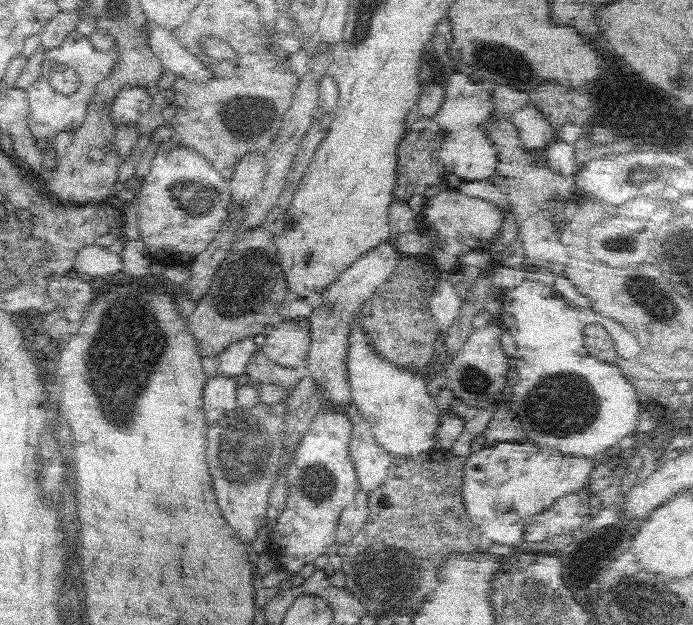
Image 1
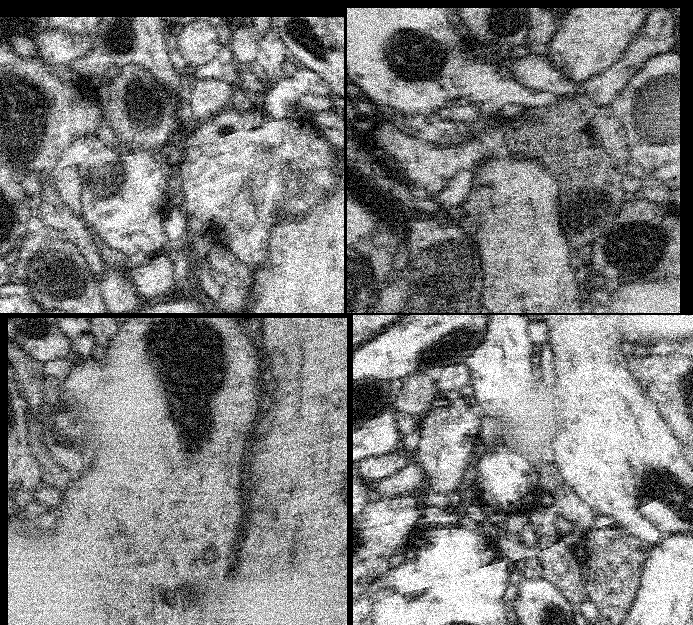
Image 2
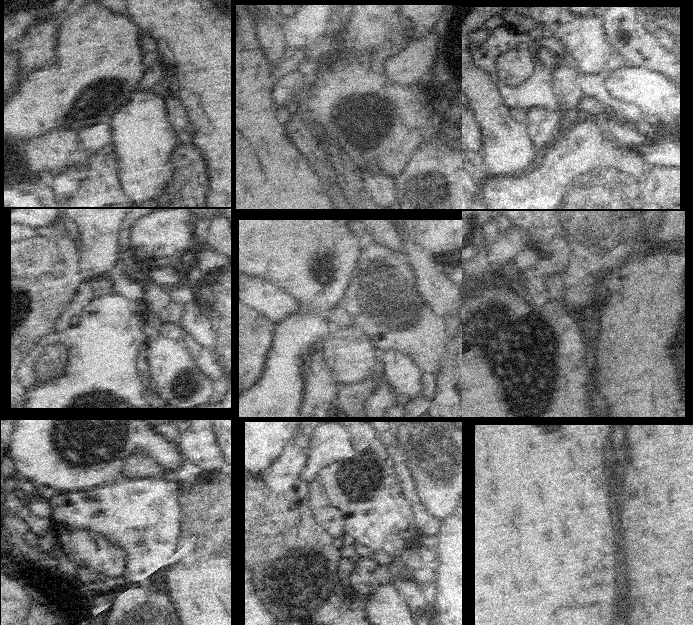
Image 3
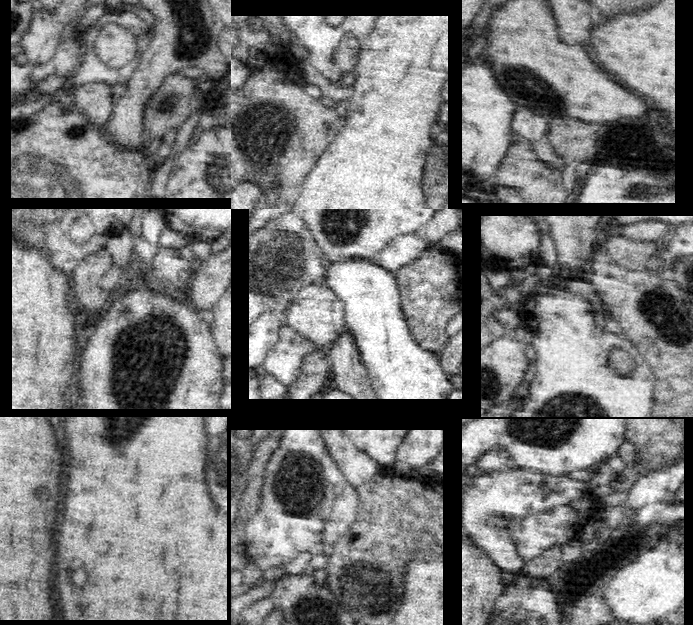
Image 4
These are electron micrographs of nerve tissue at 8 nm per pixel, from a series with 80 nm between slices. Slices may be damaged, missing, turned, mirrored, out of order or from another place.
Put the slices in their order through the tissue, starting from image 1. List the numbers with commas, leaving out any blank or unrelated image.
1, 3, 4, 2

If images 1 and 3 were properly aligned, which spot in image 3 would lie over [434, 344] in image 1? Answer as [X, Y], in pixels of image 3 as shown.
[216, 352]

